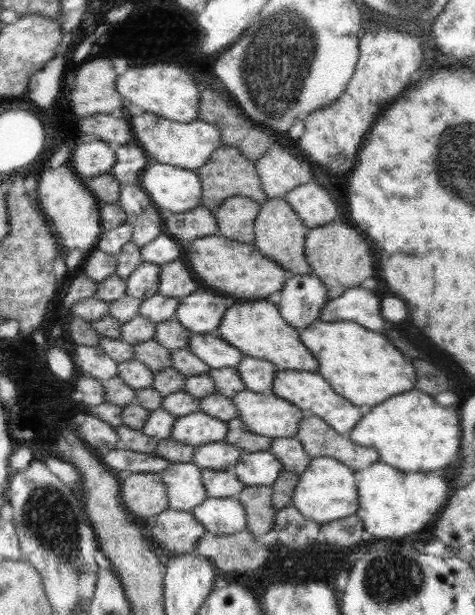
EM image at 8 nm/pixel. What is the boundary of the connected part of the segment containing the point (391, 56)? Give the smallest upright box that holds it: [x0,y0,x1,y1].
[297,25,424,175]

